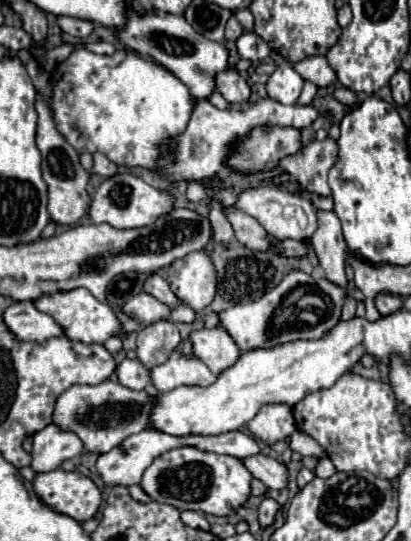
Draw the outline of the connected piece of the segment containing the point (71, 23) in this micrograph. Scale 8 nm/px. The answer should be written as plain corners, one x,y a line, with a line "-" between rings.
57,16
57,24
63,32
75,36
75,38
87,38
93,30
93,22
89,20
79,20
79,18
71,18
71,16

